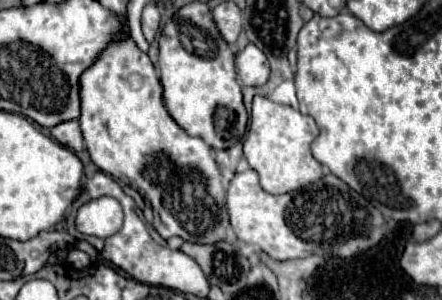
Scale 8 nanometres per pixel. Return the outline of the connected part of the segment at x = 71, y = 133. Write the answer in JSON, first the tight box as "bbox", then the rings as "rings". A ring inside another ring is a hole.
{"bbox":[51,119,83,151],"rings":[[[71,119],[71,121],[63,121],[55,127],[51,127],[51,135],[65,147],[69,147],[71,151],[81,151],[83,149],[83,135],[81,135],[81,129],[79,129],[79,123],[77,119]]]}

